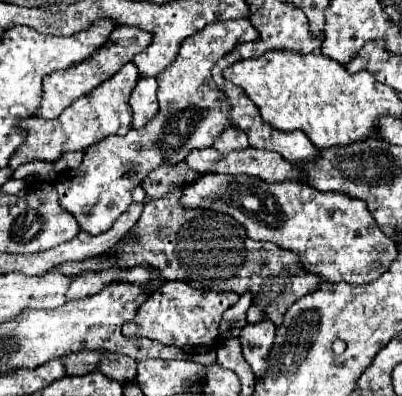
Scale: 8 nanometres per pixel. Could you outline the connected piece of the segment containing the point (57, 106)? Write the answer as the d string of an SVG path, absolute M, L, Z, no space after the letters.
M116 26L112 30L110 38L90 58L86 58L86 62L80 62L78 66L70 66L66 70L56 70L54 74L48 74L44 78L44 82L42 82L44 84L42 86L42 104L38 106L36 116L44 118L44 120L58 118L62 114L62 110L66 106L70 106L70 102L84 96L92 88L96 88L102 80L108 80L110 76L114 76L126 62L130 62L138 52L142 52L150 42L152 42L150 32L144 32L144 30L134 28L134 26Z

